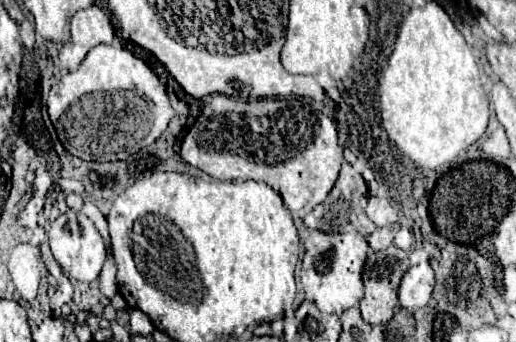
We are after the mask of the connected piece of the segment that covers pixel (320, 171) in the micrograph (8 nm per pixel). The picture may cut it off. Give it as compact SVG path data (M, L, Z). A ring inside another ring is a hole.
M213 94L183 138L181 158L215 180L265 182L281 194L289 212L305 216L331 192L343 148L337 144L335 120L315 110L309 98L237 102L225 94Z

